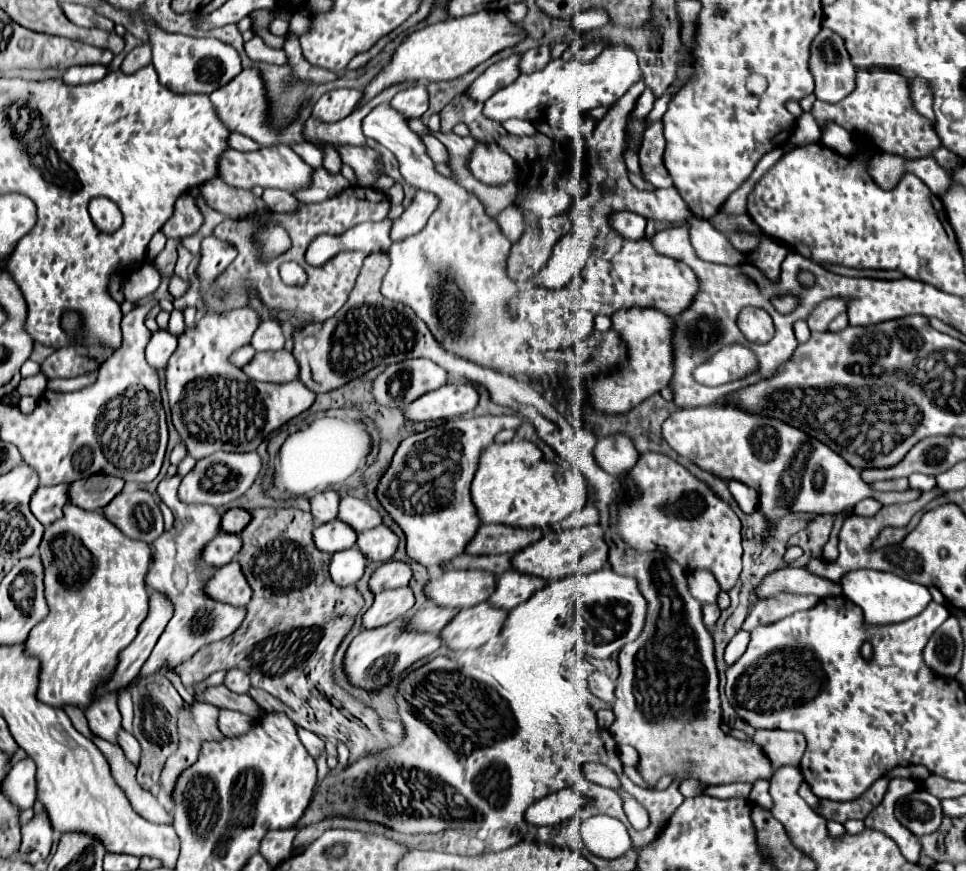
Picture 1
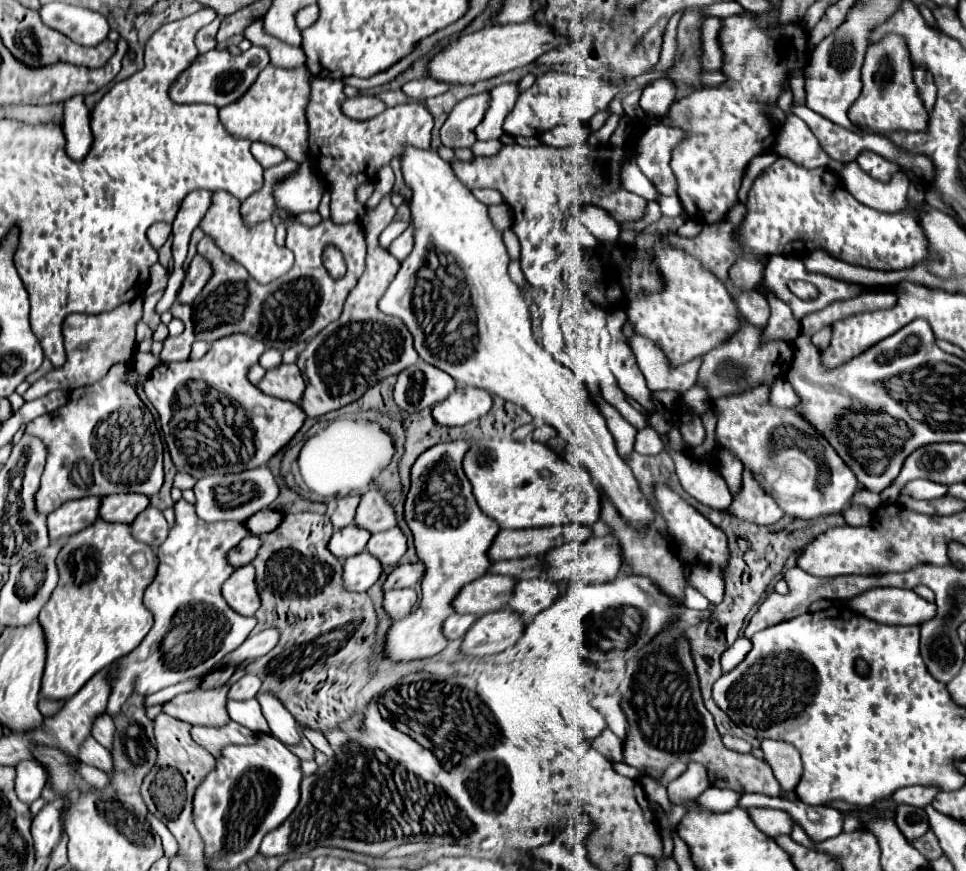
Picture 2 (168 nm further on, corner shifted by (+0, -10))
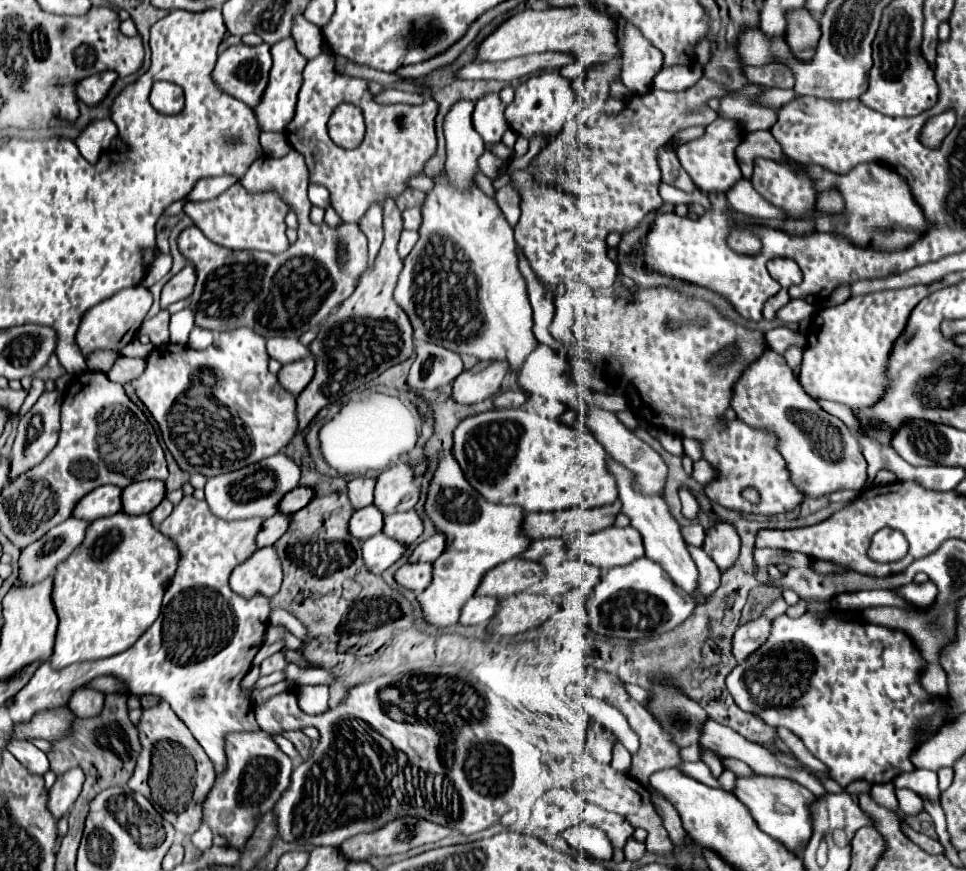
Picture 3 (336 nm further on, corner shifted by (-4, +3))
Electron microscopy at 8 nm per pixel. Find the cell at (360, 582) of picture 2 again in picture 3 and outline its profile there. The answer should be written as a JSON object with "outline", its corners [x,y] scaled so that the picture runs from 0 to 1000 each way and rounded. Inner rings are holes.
{"outline":[[[395,611],[377,620],[375,636],[377,636],[379,652],[387,659],[395,659],[400,652],[404,652],[408,645],[412,645],[418,638],[420,629],[422,629],[420,625],[416,625],[414,620],[402,618]]]}

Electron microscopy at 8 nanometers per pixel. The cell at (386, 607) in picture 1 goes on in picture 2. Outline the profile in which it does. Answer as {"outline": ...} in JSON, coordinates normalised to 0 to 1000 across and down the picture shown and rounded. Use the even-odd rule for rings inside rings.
{"outline":[[[408,676],[408,679],[398,681],[398,701],[402,704],[406,715],[424,706],[429,692],[431,692],[429,676]]]}

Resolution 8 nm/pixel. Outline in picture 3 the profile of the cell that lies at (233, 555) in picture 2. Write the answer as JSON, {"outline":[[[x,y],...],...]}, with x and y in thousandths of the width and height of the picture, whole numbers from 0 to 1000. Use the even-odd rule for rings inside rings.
{"outline":[[[292,588],[286,590],[286,592],[282,592],[282,595],[277,595],[277,597],[273,597],[271,608],[269,608],[267,618],[265,618],[267,629],[286,625],[292,618],[292,613],[298,608],[298,604],[300,604],[300,592],[292,590]]]}

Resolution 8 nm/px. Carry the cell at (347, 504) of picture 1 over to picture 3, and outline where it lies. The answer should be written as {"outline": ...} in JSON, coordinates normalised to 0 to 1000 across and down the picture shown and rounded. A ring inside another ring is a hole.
{"outline":[[[412,530],[391,546],[387,579],[398,590],[427,586],[435,574],[435,558],[429,553],[427,535]]]}

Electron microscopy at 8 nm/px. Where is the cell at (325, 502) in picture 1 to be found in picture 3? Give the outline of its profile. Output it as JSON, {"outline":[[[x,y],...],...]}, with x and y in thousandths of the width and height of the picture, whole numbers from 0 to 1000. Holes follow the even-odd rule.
{"outline":[[[377,546],[360,553],[360,569],[362,569],[362,576],[369,586],[383,581],[387,576],[387,558],[389,558],[389,551],[377,549]]]}

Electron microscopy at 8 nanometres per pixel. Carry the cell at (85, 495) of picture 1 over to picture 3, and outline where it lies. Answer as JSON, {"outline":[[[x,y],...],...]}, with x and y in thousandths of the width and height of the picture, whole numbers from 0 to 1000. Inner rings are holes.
{"outline":[[[147,551],[126,563],[126,586],[130,590],[155,590],[172,569],[168,551]]]}

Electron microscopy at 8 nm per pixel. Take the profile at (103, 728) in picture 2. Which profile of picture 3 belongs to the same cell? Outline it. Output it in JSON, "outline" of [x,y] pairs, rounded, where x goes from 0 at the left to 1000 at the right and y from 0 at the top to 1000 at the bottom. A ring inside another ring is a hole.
{"outline":[[[83,790],[75,797],[70,811],[72,815],[83,824],[95,824],[101,822],[108,808],[108,797],[97,790]]]}

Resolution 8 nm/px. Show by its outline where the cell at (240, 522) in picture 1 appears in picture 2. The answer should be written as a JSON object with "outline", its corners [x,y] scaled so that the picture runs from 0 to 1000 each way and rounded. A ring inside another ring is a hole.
{"outline":[[[275,584],[275,587],[269,587],[269,589],[261,591],[259,596],[255,596],[253,603],[257,605],[257,610],[259,610],[261,614],[273,614],[273,612],[284,610],[284,607],[288,605],[290,596],[292,596],[292,591],[290,591],[288,587]]]}

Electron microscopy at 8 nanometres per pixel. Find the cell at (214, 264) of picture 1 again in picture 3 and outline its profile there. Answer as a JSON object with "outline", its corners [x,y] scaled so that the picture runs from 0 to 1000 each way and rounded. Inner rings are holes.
{"outline":[[[193,305],[188,312],[184,312],[168,333],[168,344],[166,344],[166,351],[168,354],[174,354],[176,349],[184,347],[184,344],[190,344],[199,338],[199,331],[201,331],[201,324],[203,324],[203,310],[201,305]]]}

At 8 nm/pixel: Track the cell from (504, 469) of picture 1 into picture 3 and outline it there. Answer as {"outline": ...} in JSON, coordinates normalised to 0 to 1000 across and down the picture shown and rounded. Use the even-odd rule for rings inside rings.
{"outline":[[[520,468],[478,482],[470,494],[468,505],[468,521],[476,533],[482,551],[505,576],[534,579],[542,586],[553,583],[553,588],[573,588],[594,581],[619,583],[634,579],[640,572],[638,551],[629,540],[629,519],[617,507],[615,498],[607,489],[592,491],[555,473],[540,468]]]}

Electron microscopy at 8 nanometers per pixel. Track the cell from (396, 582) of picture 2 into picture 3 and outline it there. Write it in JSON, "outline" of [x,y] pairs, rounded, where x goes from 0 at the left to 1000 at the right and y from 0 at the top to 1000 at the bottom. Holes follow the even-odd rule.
{"outline":[[[449,613],[447,618],[439,620],[431,627],[431,631],[424,638],[424,645],[449,645],[462,629],[460,613]]]}

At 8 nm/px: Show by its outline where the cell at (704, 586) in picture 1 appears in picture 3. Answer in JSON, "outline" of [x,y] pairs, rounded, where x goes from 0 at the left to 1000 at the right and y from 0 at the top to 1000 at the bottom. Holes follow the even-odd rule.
{"outline":[[[741,599],[733,606],[727,629],[743,648],[745,654],[752,654],[762,645],[766,636],[766,615],[758,602]]]}

